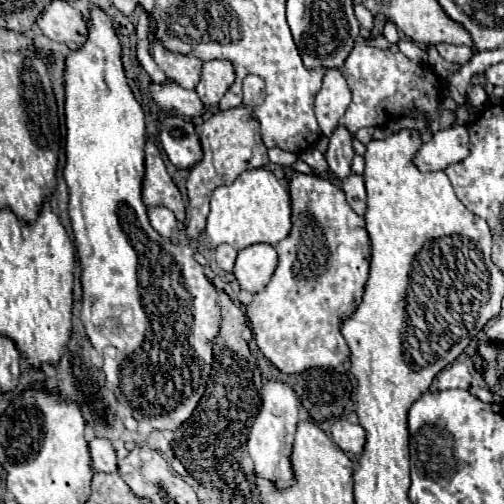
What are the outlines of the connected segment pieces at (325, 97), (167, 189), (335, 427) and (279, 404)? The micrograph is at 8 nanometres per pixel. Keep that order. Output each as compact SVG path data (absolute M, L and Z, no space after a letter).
M326 70L322 90L316 96L316 118L324 136L330 136L350 106L350 88L340 70Z
M146 142L146 176L144 176L144 204L148 208L166 206L180 222L184 222L184 202L178 186L166 172L160 150L154 142Z
M336 420L332 424L332 440L350 454L362 454L364 442L366 442L366 432L360 424L350 424L348 420Z
M268 382L262 388L262 406L248 438L248 454L254 462L256 476L274 482L274 486L278 486L280 490L294 484L294 470L290 466L290 454L292 454L292 444L294 444L294 432L298 426L298 406L300 406L300 400L288 384Z

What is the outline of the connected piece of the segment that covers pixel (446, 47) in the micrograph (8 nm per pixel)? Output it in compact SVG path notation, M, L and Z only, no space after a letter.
M438 44L436 46L438 48L438 54L446 60L446 62L452 62L452 64L466 64L472 56L474 56L474 52L472 52L472 48L468 48L468 46L452 46L452 44Z

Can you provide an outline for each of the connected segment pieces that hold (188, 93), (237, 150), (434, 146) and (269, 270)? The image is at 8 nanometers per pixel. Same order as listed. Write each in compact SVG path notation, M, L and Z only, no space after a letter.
M172 80L166 84L150 82L150 94L152 94L152 100L156 102L156 106L164 112L176 112L186 118L204 114L204 106L202 106L196 90L186 90Z
M246 76L242 82L242 106L230 108L230 110L220 110L212 114L202 126L200 126L200 142L204 150L202 162L198 162L186 180L188 188L188 200L190 200L190 210L192 216L186 224L186 236L190 244L198 244L200 234L206 226L206 216L208 216L208 202L210 194L214 188L222 184L234 182L242 172L252 170L252 168L262 168L268 164L268 148L262 142L258 120L252 116L252 106L258 106L264 102L264 82L260 76Z
M450 126L446 130L438 130L430 142L426 142L414 156L414 164L418 170L444 170L446 166L464 160L470 154L468 148L468 132L466 126Z
M252 244L238 252L234 276L242 290L248 292L260 292L270 282L274 270L276 270L278 258L276 250L270 244Z

